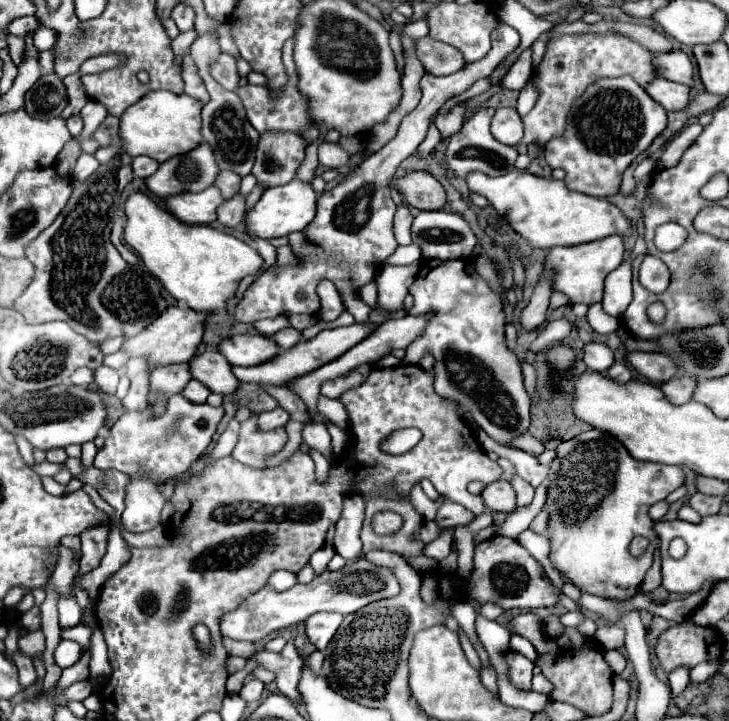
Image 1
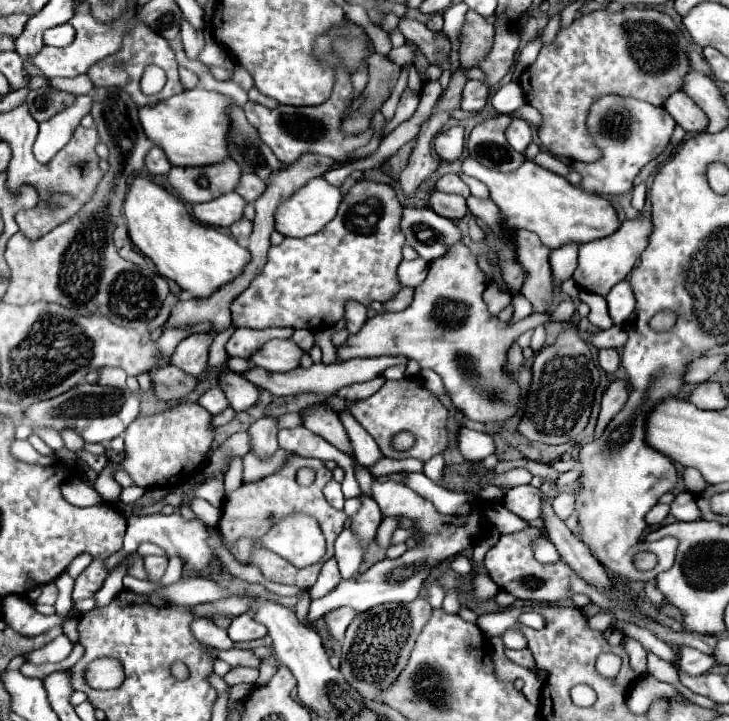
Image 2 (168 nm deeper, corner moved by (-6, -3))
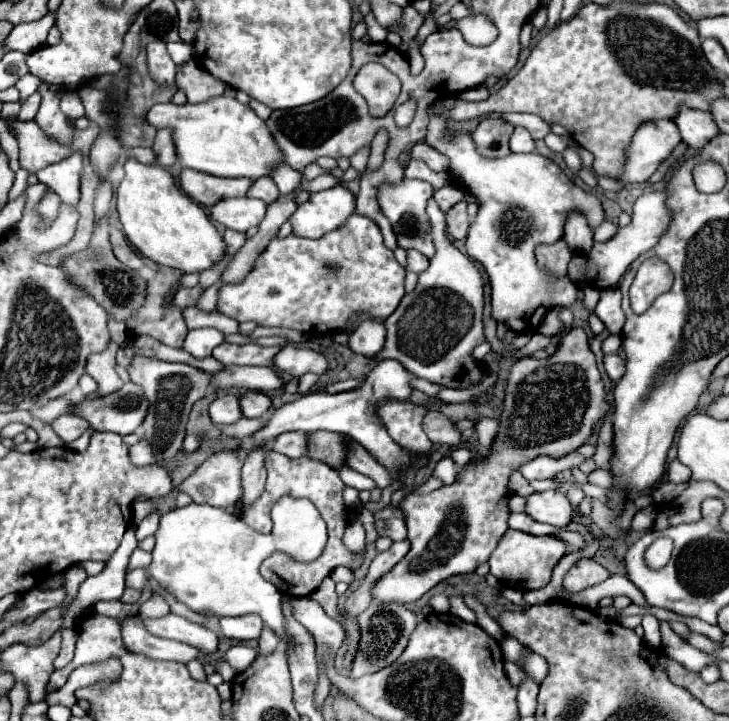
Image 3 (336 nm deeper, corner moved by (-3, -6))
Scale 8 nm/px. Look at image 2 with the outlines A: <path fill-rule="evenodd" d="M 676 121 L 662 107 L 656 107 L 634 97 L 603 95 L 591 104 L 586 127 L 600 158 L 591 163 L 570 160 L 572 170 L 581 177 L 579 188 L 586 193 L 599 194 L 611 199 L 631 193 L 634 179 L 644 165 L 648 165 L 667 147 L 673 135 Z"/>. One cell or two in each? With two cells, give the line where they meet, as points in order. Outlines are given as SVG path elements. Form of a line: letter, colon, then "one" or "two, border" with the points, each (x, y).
A: one

